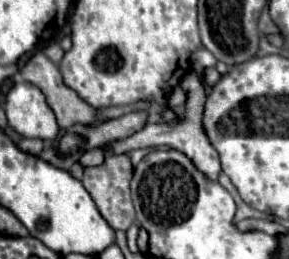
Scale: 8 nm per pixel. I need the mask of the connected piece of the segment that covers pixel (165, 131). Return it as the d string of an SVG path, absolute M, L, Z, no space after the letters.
M189 73L187 77L183 77L181 87L187 91L187 111L185 111L185 121L177 123L177 125L167 125L167 123L145 123L145 127L137 133L133 133L131 137L125 139L115 139L111 143L105 145L105 150L115 153L115 155L123 155L129 153L133 149L147 149L147 147L161 147L161 145L169 145L177 151L181 151L183 155L187 155L191 159L191 163L211 181L217 181L219 173L221 173L221 163L219 163L219 155L213 149L213 145L209 143L203 127L201 127L201 113L203 113L203 103L205 103L205 91L203 85L197 77L197 73Z

